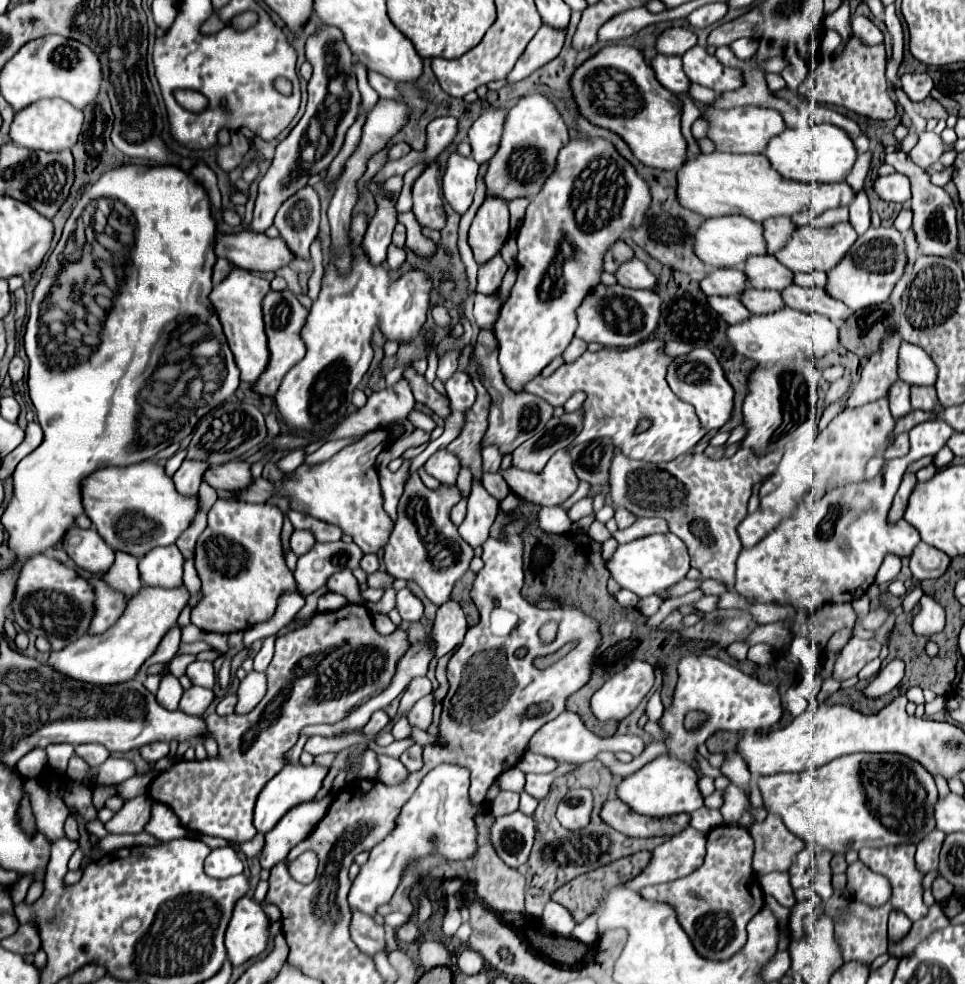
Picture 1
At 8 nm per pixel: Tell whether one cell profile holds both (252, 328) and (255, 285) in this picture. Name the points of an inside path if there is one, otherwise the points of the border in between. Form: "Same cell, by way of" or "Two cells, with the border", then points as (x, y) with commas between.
Same cell, by way of (248, 307)

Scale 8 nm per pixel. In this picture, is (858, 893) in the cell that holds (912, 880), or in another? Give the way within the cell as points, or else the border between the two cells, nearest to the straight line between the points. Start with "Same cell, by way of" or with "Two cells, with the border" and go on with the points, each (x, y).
Two cells, with the border (859, 860), (868, 869), (884, 875), (884, 877), (891, 881), (892, 895)

